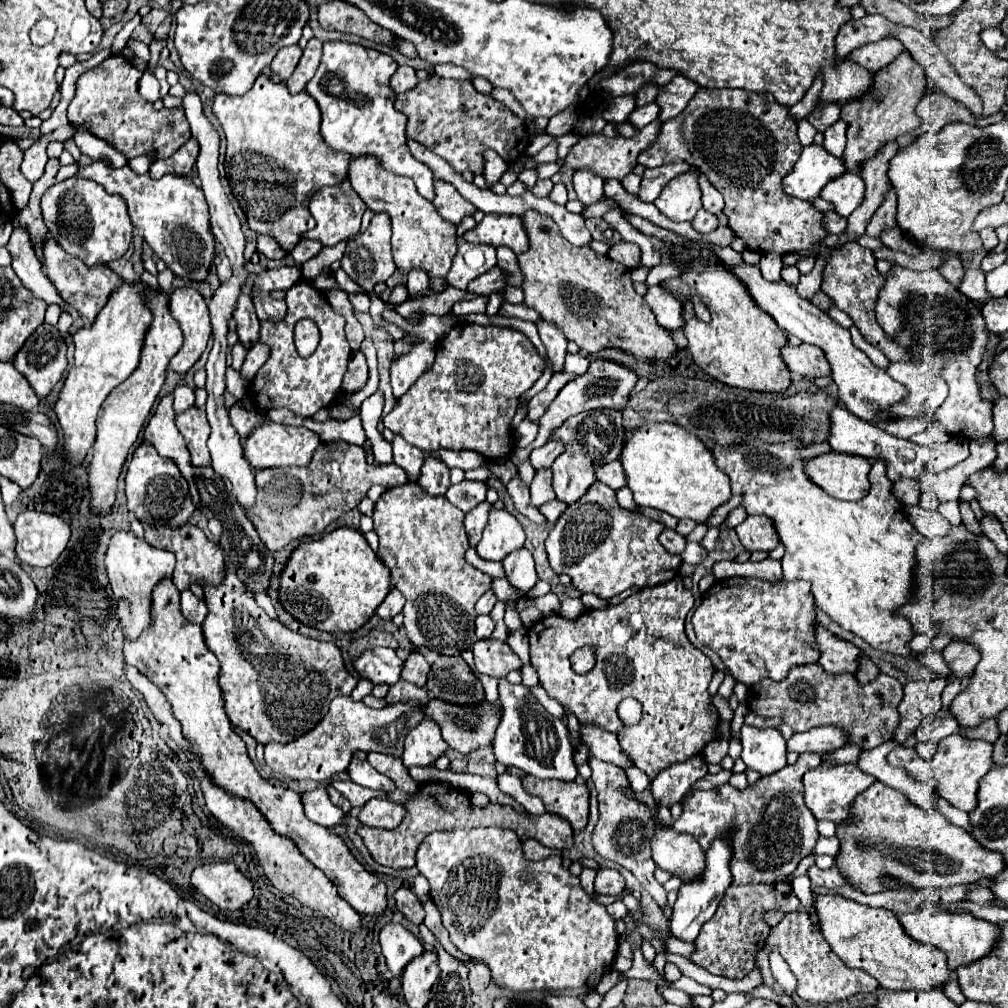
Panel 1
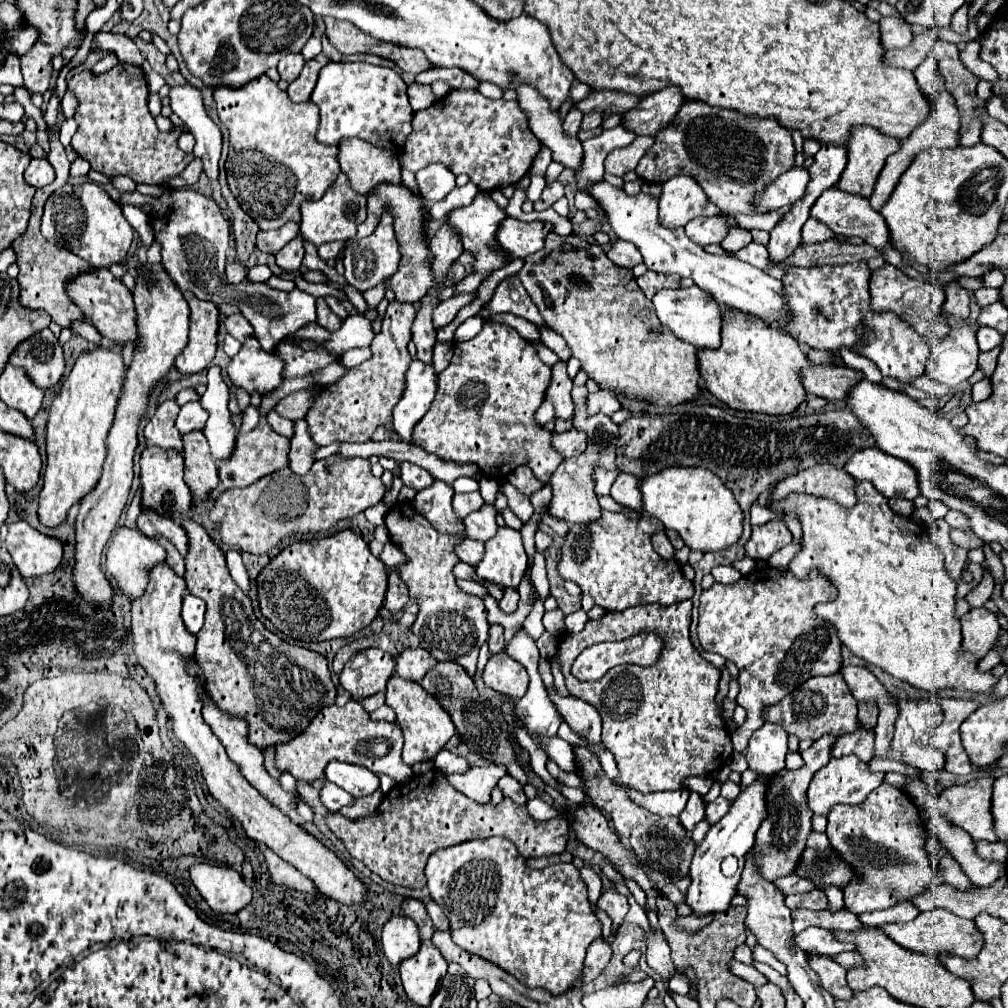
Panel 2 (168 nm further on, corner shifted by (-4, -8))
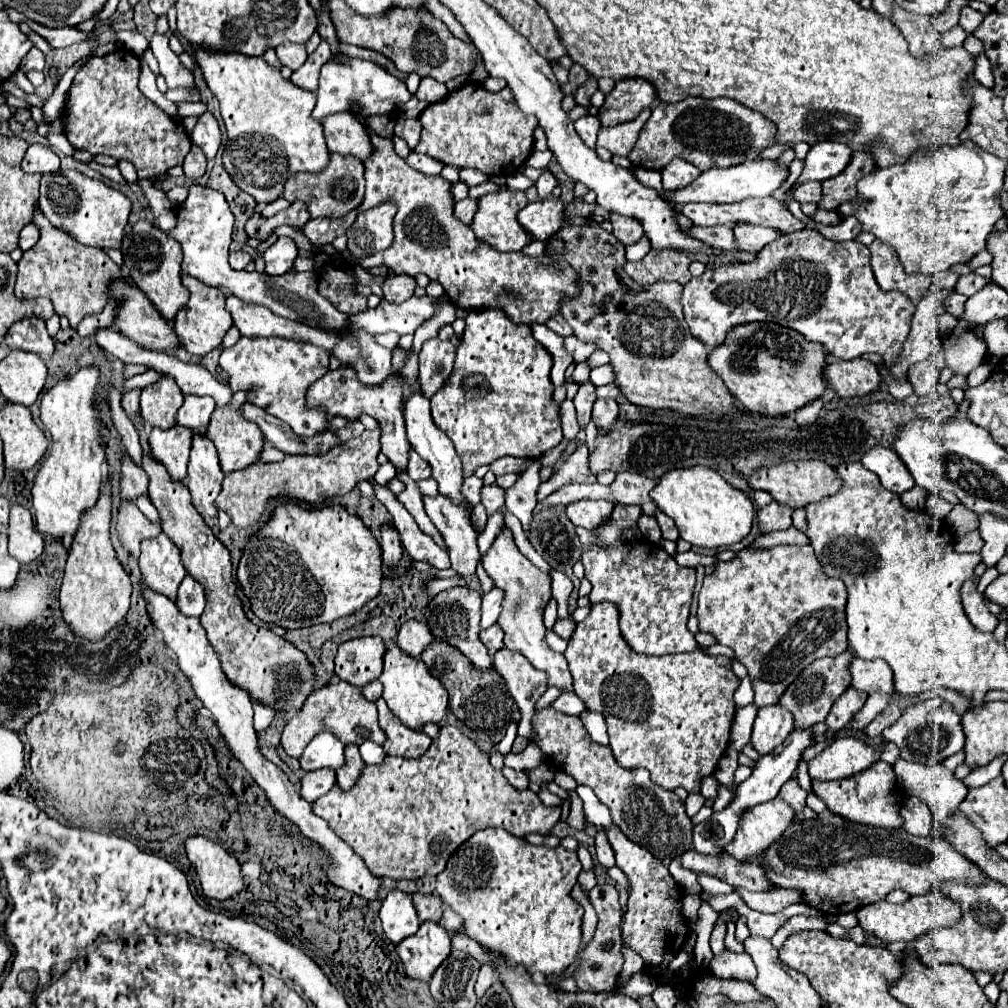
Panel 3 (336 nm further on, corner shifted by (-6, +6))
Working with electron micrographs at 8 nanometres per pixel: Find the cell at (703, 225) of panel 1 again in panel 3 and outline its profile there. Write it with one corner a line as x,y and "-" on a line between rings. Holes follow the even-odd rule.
749,198
745,202
711,204
705,202
683,204
681,210
693,224
697,226
719,226
719,224
737,224
737,222
747,222
753,226
771,226
781,230
783,234
801,230
805,224
801,220
797,220
789,210
781,210
781,204
775,198

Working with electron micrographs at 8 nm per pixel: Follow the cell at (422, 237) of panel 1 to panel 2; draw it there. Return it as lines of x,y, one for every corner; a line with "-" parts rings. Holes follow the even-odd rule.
343,140
343,144
339,144
337,148
341,172
349,176
351,186
359,194
367,196
371,188
381,182
401,182
401,166
397,162
397,156
391,156
391,152
375,148
365,140

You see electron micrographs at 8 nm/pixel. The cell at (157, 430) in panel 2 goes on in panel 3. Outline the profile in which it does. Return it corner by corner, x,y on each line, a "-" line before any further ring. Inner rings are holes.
169,376
149,384
141,392
141,416
149,426
169,430
175,426
175,414
183,402
183,392

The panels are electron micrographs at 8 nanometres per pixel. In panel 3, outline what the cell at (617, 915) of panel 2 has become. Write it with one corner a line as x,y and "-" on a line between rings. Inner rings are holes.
597,884
589,892
589,900
591,900
593,908
597,910
599,924
597,924
597,930
595,930
595,936
593,936
591,944
585,948
581,968
575,974
575,982
577,982
579,990
593,990
593,992
613,990
617,974
619,974
619,970
623,966
623,956
621,956
623,910
621,910
621,904
619,904
619,892
617,892
617,888
613,884

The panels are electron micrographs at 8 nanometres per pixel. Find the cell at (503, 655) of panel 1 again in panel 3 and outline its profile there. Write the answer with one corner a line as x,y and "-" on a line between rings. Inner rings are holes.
501,648
495,652
493,668
505,680
511,696
515,698
521,710
519,734
527,738
535,738
531,718
533,718
535,702
547,690
545,672
531,666
531,662
521,652
515,652
509,648

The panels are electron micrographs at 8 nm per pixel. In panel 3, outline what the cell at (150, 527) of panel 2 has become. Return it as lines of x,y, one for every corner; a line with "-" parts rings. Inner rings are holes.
131,458
123,460
121,472
123,472
123,478
121,478
121,496
123,496
123,500
135,502
139,496
149,494
149,490
147,490
149,478
147,478
145,470
135,466

